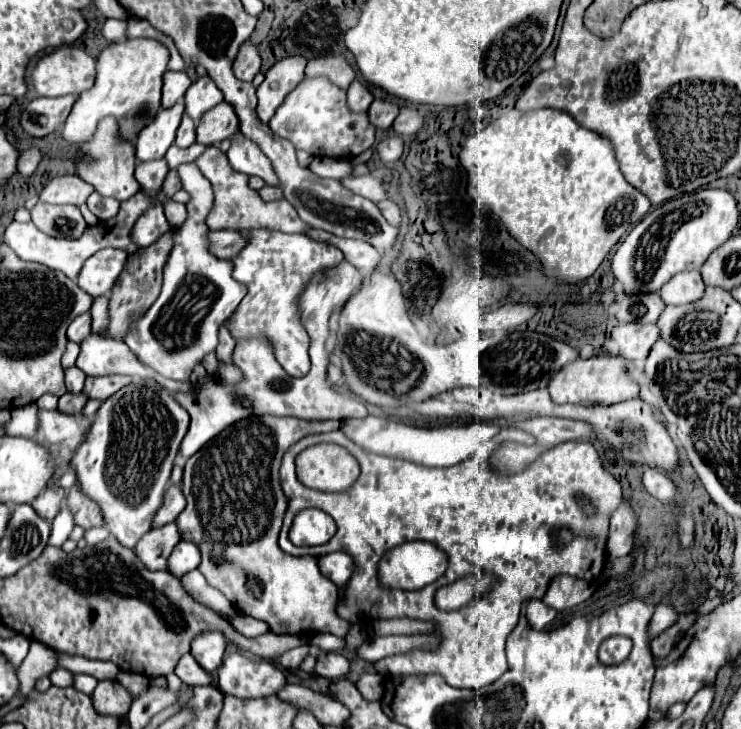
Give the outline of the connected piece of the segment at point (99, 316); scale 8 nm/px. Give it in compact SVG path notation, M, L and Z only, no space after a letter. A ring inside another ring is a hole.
M96 297L90 313L92 313L92 329L102 331L108 325L108 297Z

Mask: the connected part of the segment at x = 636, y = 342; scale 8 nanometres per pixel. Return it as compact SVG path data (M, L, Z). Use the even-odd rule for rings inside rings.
M626 323L616 325L612 329L612 339L618 343L618 353L624 359L638 359L644 361L658 341L660 329L656 325L640 325L640 323Z

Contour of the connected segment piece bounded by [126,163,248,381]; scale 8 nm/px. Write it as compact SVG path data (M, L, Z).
M194 163L180 165L178 173L184 189L190 193L190 201L186 203L188 217L178 231L174 231L174 245L164 265L162 293L150 311L130 327L126 345L142 363L156 369L162 377L188 381L194 365L216 349L220 325L236 311L236 305L240 305L248 289L232 277L232 261L218 259L208 249L210 229L206 217L212 211L214 201L210 181Z

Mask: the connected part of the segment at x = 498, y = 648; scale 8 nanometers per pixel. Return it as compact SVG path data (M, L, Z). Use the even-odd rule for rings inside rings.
M340 429L330 433L316 433L302 437L288 453L284 455L284 461L280 465L280 485L284 489L284 495L288 497L288 509L284 513L284 525L280 531L280 549L288 555L326 555L332 551L344 551L352 555L354 559L354 573L344 589L344 597L338 601L336 613L338 617L354 623L362 615L370 615L374 619L394 619L394 617L408 617L408 619L420 619L420 621L432 621L436 625L434 637L438 635L440 643L436 649L424 651L424 649L412 649L402 655L390 655L374 663L374 669L380 675L422 675L422 673L440 673L452 687L460 689L484 689L486 685L494 683L504 671L506 671L506 655L504 655L504 643L506 637L512 633L512 629L518 625L520 619L520 607L522 601L530 599L542 599L548 585L558 575L570 575L574 579L584 579L588 583L594 583L603 575L606 565L606 539L609 535L609 517L617 509L622 500L622 487L620 481L608 473L602 467L602 459L594 445L590 441L566 441L560 445L554 445L552 449L544 451L534 463L530 463L522 473L500 477L488 467L488 453L490 449L496 449L500 441L522 441L526 445L532 445L536 439L528 437L522 429L500 429L500 433L488 441L488 449L480 451L481 454L473 454L469 459L446 469L432 469L422 467L404 459L384 457L376 453L368 453L360 449L354 441L350 441ZM322 441L334 441L342 447L346 447L360 463L360 477L352 485L352 489L346 489L344 493L318 493L314 489L304 487L302 483L296 483L294 473L294 457L300 453L300 447L310 447ZM575 494L586 496L597 508L596 517L584 517L578 509ZM306 507L318 507L326 511L330 517L336 519L338 535L322 545L322 547L296 547L288 539L290 519L294 509L306 509ZM556 525L566 525L574 533L574 539L568 545L558 545L552 537L552 529ZM406 541L428 541L438 545L448 555L448 569L440 581L434 581L426 589L420 591L398 591L398 589L382 589L378 583L378 561L382 555ZM480 573L492 573L494 583L492 587L482 595L476 597L470 605L460 607L456 611L440 611L434 605L434 593L450 585L466 575L480 575ZM390 593L392 599L380 599L380 595Z

